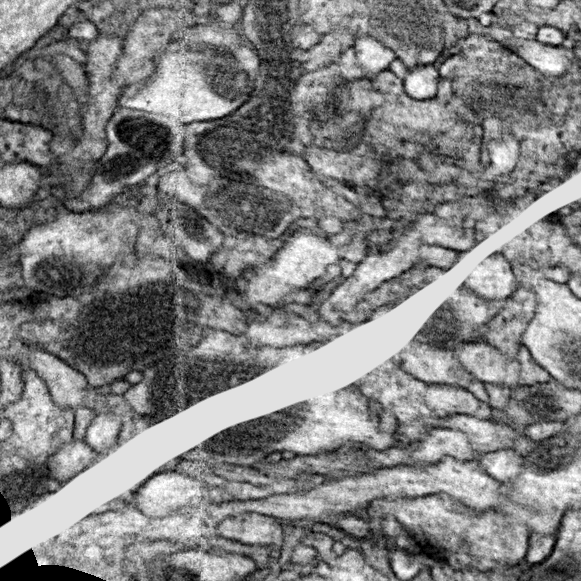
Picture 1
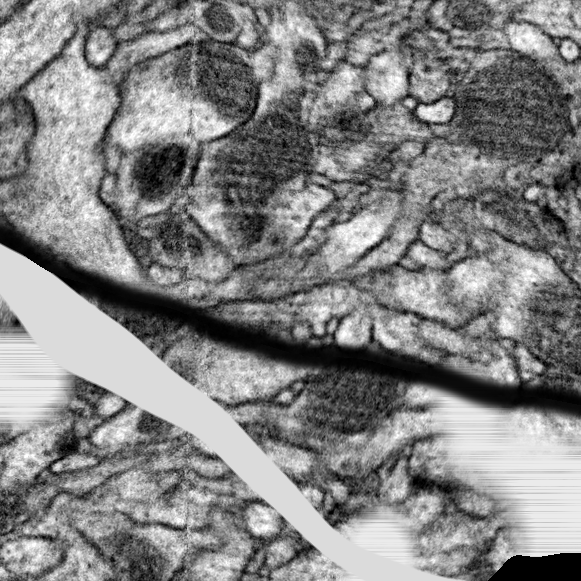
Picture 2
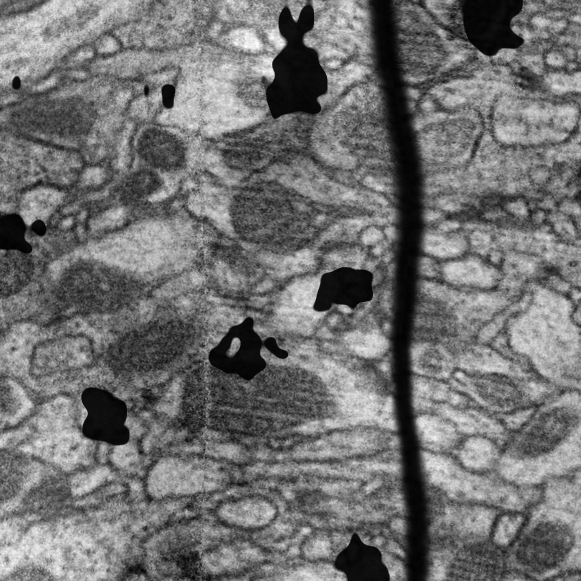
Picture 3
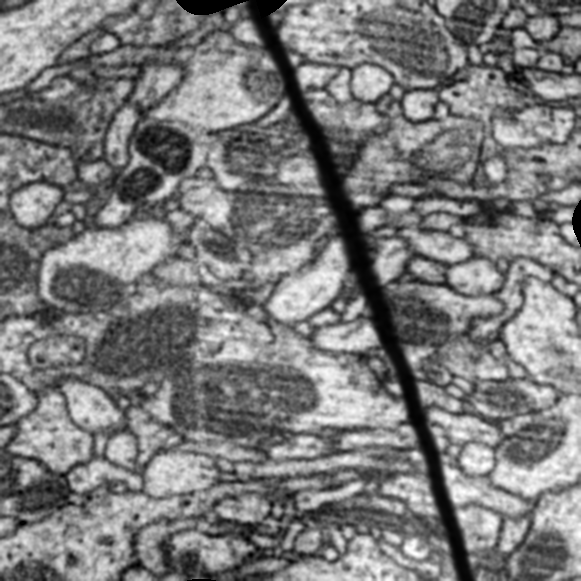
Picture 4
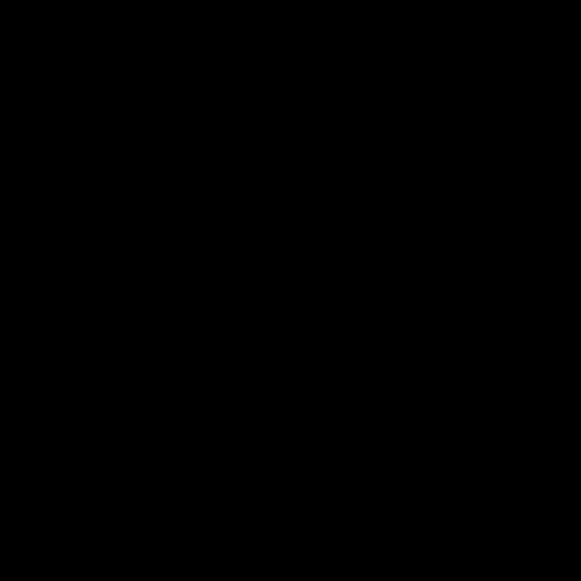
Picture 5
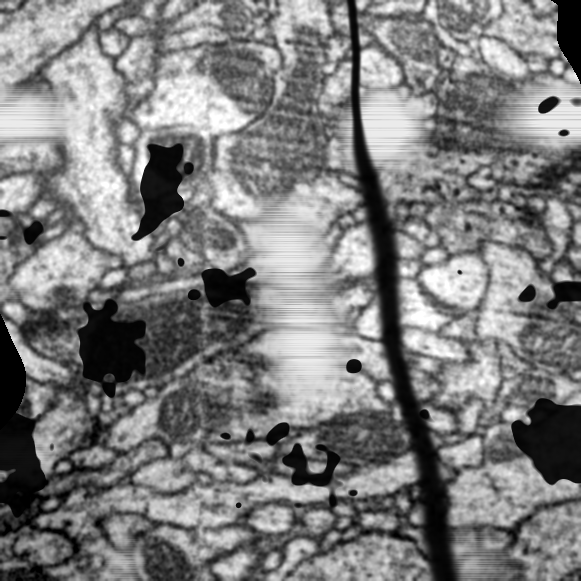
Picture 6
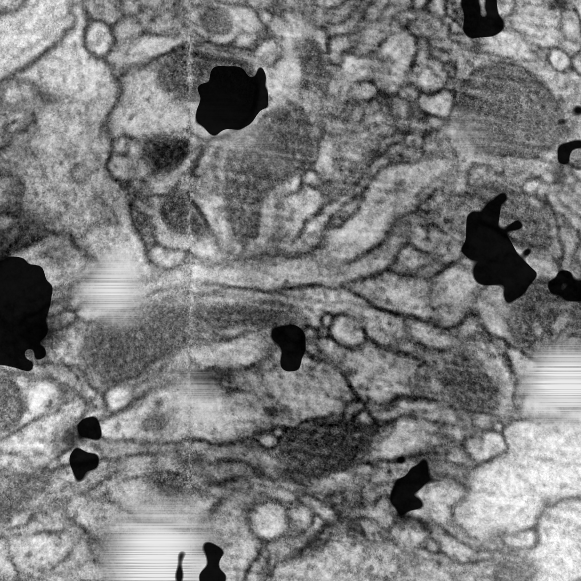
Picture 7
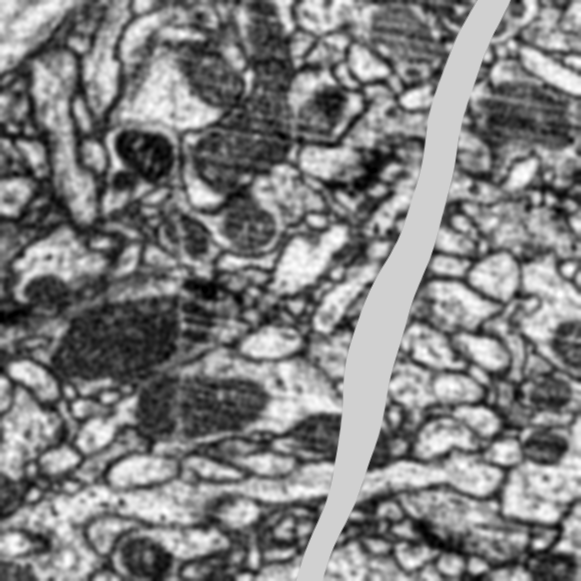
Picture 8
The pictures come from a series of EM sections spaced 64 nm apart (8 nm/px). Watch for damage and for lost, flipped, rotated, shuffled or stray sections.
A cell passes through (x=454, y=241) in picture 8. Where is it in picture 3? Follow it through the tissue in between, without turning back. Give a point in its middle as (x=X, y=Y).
(x=441, y=246)

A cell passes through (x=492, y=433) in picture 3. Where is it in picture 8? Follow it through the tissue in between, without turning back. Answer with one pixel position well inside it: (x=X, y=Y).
(x=487, y=421)

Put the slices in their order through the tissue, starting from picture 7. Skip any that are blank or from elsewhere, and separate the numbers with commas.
7, 2, 6, 8, 1, 4, 3

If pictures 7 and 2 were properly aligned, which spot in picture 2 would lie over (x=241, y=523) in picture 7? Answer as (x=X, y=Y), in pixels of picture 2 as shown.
(x=239, y=520)

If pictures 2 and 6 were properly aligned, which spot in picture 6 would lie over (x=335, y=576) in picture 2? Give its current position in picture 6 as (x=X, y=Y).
(x=367, y=567)

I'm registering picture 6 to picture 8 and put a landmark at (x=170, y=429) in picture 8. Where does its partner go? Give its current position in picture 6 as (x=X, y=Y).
(x=193, y=431)

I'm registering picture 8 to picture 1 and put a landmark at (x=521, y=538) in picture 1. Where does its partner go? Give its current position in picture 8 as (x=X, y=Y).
(x=527, y=526)

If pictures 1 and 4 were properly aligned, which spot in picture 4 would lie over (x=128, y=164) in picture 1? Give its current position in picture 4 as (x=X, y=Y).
(x=148, y=181)

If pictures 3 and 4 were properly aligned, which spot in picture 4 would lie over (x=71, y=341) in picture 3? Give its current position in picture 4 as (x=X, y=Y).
(x=65, y=341)

